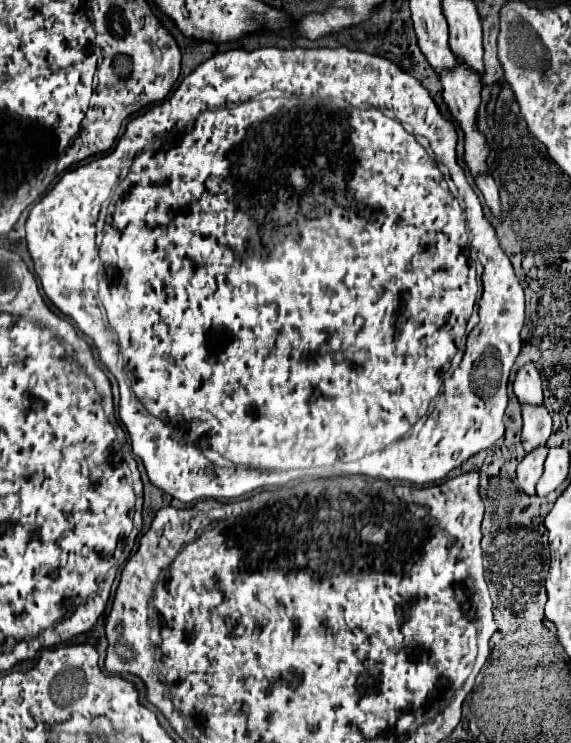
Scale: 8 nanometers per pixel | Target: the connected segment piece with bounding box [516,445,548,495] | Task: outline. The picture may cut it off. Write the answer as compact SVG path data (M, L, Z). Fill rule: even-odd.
M542 445L538 447L538 451L530 451L526 453L526 457L520 461L518 465L518 471L516 471L516 479L518 479L518 485L524 493L528 495L534 495L536 493L536 483L542 475L542 467L544 467L544 459L546 459L546 451L548 447Z

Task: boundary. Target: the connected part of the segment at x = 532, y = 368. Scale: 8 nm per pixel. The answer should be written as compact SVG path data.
M526 363L514 379L514 393L520 403L542 403L542 381L534 363Z

